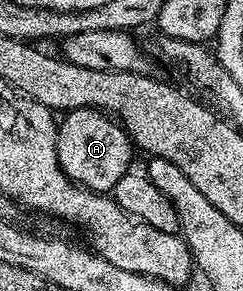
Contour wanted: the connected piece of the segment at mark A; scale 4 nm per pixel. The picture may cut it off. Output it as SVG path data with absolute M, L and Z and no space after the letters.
M83 107L67 112L56 128L56 148L60 167L68 178L89 191L110 193L133 166L134 144L124 132L124 124L104 111Z

